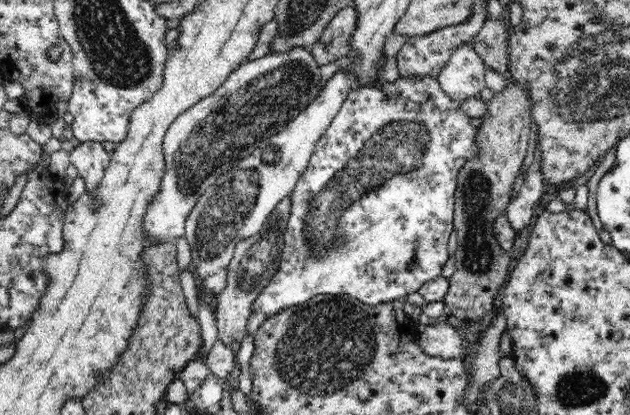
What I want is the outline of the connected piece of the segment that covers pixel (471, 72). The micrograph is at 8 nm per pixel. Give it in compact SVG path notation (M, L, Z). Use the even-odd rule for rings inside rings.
M471 40L458 46L443 69L437 77L438 83L454 100L462 102L486 88L488 68L474 50Z

